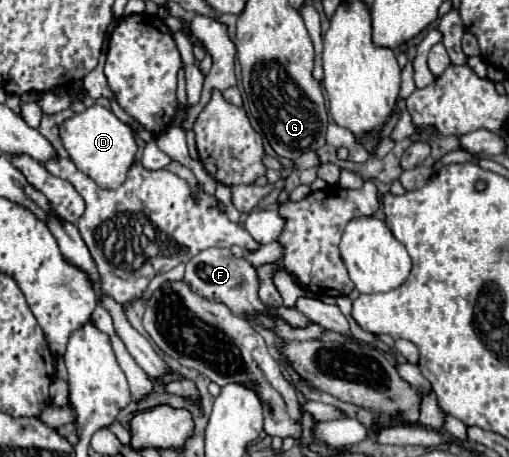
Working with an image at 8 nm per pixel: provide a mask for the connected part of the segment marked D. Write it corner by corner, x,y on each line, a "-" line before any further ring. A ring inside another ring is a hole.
95,104
87,108
81,114
73,114
67,118
61,128
61,140
69,154
69,158
75,162
75,166
87,174
99,188
115,190
125,182
125,174
129,166
135,162
137,144
131,128
123,124
111,110

